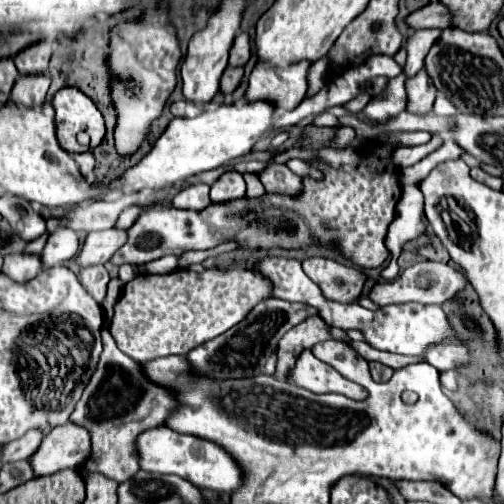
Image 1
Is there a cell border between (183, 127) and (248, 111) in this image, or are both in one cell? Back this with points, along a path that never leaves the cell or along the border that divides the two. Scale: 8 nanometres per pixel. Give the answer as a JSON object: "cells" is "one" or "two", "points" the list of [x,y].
{"cells":"one","points":[[215,125]]}

